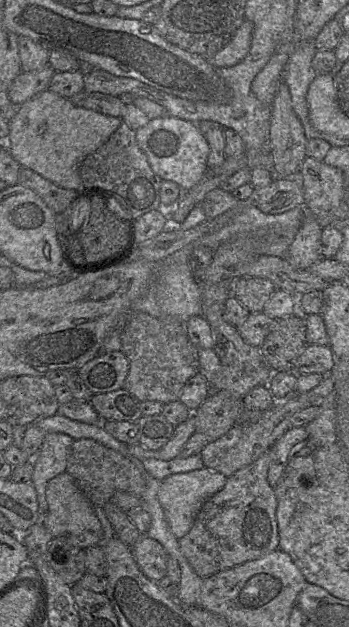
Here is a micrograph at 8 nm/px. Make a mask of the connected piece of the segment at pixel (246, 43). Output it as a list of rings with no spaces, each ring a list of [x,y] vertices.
[[[244,19],[228,44],[209,59],[212,66],[214,68],[230,67],[241,62],[249,53],[253,28],[253,23]]]

